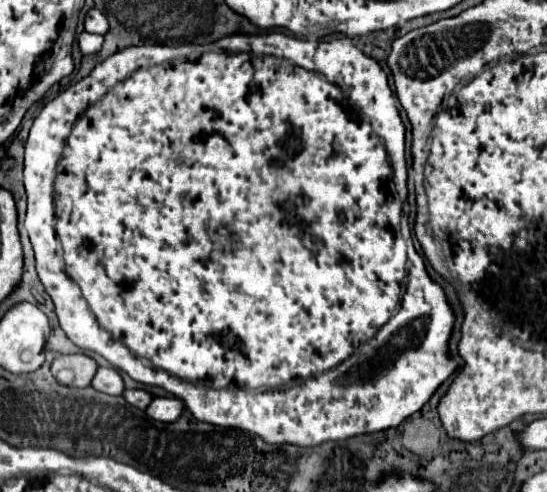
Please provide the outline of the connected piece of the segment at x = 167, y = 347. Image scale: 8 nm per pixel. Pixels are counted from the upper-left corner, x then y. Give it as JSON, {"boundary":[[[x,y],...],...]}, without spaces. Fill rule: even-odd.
{"boundary":[[[270,32],[270,34],[262,34],[262,36],[244,36],[244,34],[236,34],[236,36],[226,36],[226,38],[222,38],[222,40],[218,40],[218,42],[214,42],[214,44],[206,44],[204,46],[204,52],[200,52],[200,50],[194,50],[194,52],[186,52],[186,54],[176,54],[176,58],[172,60],[172,62],[168,62],[168,64],[158,64],[158,62],[162,62],[162,60],[166,60],[166,58],[172,58],[172,54],[164,54],[164,48],[162,46],[130,46],[130,48],[126,48],[126,50],[120,50],[120,52],[116,52],[114,56],[108,56],[104,62],[100,62],[94,70],[92,70],[92,74],[90,76],[86,76],[84,80],[80,80],[78,84],[74,84],[74,86],[70,86],[66,92],[62,92],[60,96],[56,96],[52,102],[48,102],[46,106],[44,106],[44,110],[40,112],[40,116],[34,120],[34,124],[32,124],[32,128],[30,128],[30,136],[28,136],[28,142],[26,142],[26,160],[24,160],[24,186],[26,186],[26,194],[28,194],[28,214],[26,214],[26,230],[28,230],[28,236],[30,236],[30,242],[32,242],[32,246],[34,246],[34,254],[36,254],[36,270],[38,270],[38,276],[40,276],[40,280],[42,280],[42,284],[44,284],[44,288],[46,288],[46,292],[50,294],[50,298],[54,300],[54,304],[56,304],[56,314],[58,314],[58,320],[60,320],[60,328],[66,332],[66,336],[78,346],[78,348],[84,348],[84,350],[94,350],[94,352],[98,352],[98,354],[102,354],[110,364],[114,364],[116,368],[120,368],[120,370],[124,370],[130,378],[134,378],[136,382],[142,382],[142,384],[148,384],[148,386],[162,386],[164,390],[168,390],[170,394],[174,394],[176,398],[182,398],[184,402],[186,402],[186,408],[194,414],[194,418],[196,420],[200,420],[200,422],[208,422],[208,424],[214,424],[214,426],[222,426],[222,428],[242,428],[242,430],[248,430],[248,432],[252,432],[252,434],[258,434],[258,436],[262,436],[266,442],[270,442],[270,444],[296,444],[296,446],[316,446],[316,444],[322,444],[322,442],[326,442],[326,440],[344,440],[344,438],[352,438],[352,436],[360,436],[360,434],[366,434],[366,432],[376,432],[376,430],[386,430],[386,428],[394,428],[394,426],[398,426],[404,418],[408,418],[410,414],[414,414],[414,412],[418,412],[428,400],[430,400],[430,396],[434,394],[434,390],[454,372],[454,368],[456,368],[456,364],[452,362],[452,360],[448,360],[448,338],[450,338],[450,332],[452,332],[452,326],[454,326],[454,314],[452,314],[452,310],[450,310],[450,304],[446,302],[446,296],[444,296],[444,290],[428,276],[428,272],[426,272],[426,266],[424,266],[424,260],[418,256],[418,252],[414,250],[414,244],[412,241],[411,235],[411,226],[409,223],[409,204],[406,202],[406,194],[408,194],[408,190],[406,190],[406,158],[404,158],[404,124],[402,124],[402,120],[400,120],[400,114],[398,114],[398,108],[396,108],[396,104],[394,104],[394,98],[392,98],[392,90],[390,90],[390,86],[388,86],[388,78],[386,78],[386,74],[384,74],[384,70],[380,68],[380,64],[376,62],[376,60],[372,60],[370,56],[366,56],[366,54],[362,54],[348,38],[342,38],[342,40],[330,40],[330,42],[310,42],[310,40],[298,40],[298,38],[292,38],[292,36],[286,36],[286,34],[282,34],[282,32]],[[200,112],[204,112],[204,116],[200,118],[198,114]],[[404,264],[406,264],[406,272],[408,272],[408,284],[406,284],[406,294],[404,294],[404,298],[402,298],[402,302],[400,302],[400,296],[402,296],[402,284],[404,284],[404,276],[406,276],[406,272],[404,272]],[[132,352],[136,352],[140,358],[146,358],[146,360],[150,360],[152,362],[152,366],[154,368],[150,368],[150,366],[144,366],[142,364],[142,360],[136,356],[136,354],[132,354]],[[231,384],[238,384],[240,388],[246,388],[246,390],[219,390],[225,389],[229,387]]]}

